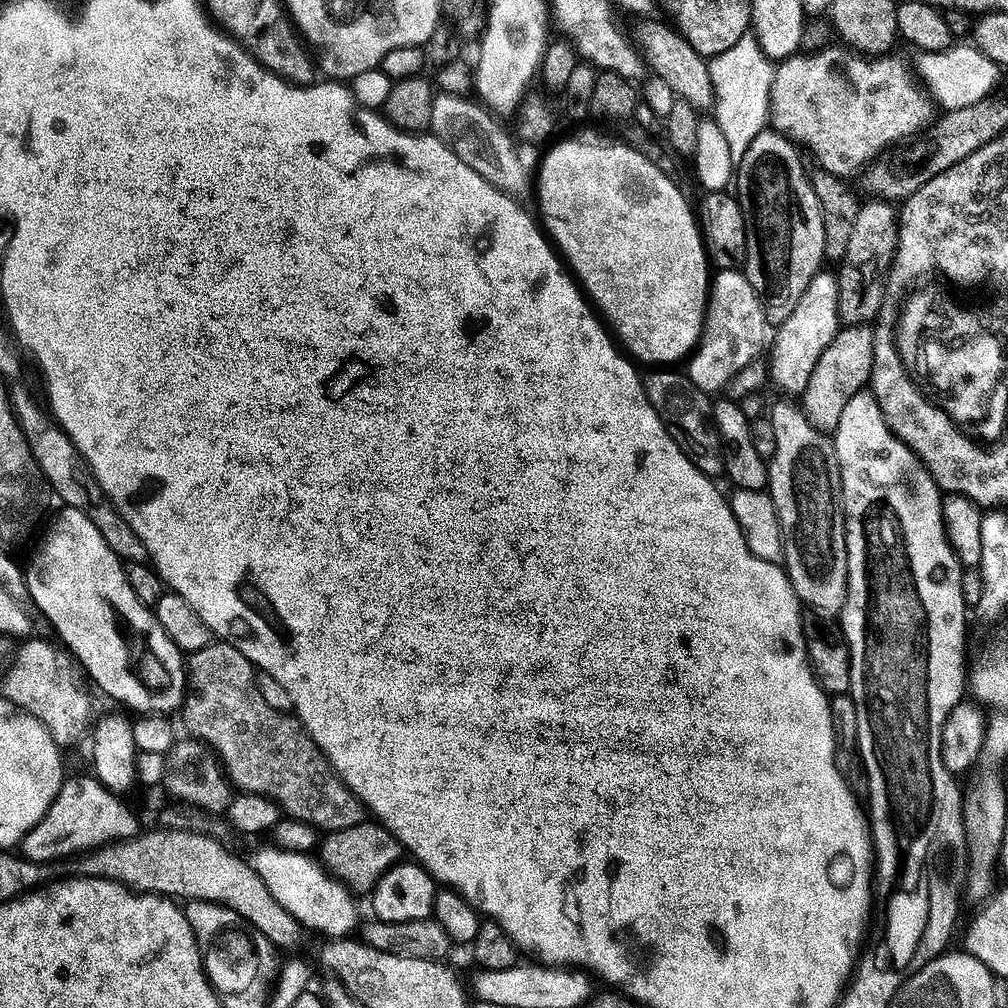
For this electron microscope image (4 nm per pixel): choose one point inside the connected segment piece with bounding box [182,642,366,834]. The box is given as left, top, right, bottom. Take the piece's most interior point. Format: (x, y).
(265, 752)

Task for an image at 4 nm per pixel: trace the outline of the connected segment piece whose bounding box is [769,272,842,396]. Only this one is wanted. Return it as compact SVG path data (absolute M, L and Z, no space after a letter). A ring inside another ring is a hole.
M821 272L810 282L809 289L802 294L798 307L790 318L777 329L775 333L770 354L770 378L784 392L802 396L807 390L809 380L814 372L818 360L826 352L826 348L832 344L842 329L839 314L839 284L837 277L827 272Z

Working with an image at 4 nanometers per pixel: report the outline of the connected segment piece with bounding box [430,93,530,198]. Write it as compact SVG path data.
M439 93L434 102L430 126L431 135L443 141L448 147L451 147L458 154L459 160L474 170L484 181L490 182L492 186L510 197L521 198L520 196L526 195L530 190L530 178L528 170L516 150L517 145L513 137L509 133L507 135L496 124L498 123L497 119L483 105L477 104L478 106L476 106L470 101L471 99L467 97Z

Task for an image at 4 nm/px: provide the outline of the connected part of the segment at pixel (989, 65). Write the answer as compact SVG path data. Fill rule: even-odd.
M956 44L948 51L923 53L917 59L917 77L923 82L933 101L947 113L966 109L989 99L995 93L993 91L1002 75L998 64L970 44Z

